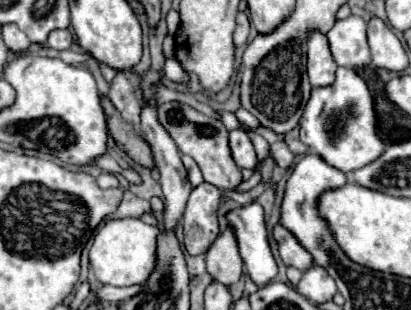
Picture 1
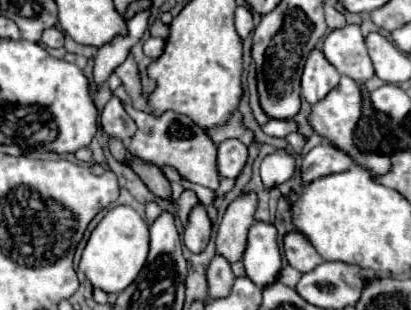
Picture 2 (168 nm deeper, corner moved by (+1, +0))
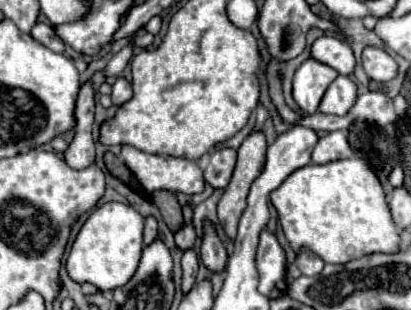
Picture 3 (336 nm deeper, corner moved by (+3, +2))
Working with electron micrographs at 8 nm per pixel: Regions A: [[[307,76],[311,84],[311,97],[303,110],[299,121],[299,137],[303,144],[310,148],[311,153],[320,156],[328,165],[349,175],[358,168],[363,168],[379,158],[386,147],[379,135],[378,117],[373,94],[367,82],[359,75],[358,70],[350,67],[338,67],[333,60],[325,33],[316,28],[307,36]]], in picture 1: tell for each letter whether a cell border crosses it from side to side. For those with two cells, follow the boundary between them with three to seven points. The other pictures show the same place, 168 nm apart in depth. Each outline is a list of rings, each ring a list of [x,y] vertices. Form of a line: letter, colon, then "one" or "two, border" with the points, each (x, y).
A: two, border (339, 67), (335, 70), (334, 79), (330, 83), (312, 88)

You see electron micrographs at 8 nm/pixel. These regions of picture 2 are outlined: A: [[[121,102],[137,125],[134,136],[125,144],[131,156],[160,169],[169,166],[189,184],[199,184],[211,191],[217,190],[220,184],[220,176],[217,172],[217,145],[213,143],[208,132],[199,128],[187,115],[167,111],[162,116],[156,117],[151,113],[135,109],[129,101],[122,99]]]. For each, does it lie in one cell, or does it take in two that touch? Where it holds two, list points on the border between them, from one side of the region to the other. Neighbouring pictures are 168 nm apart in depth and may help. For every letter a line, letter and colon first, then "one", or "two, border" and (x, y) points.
A: one

